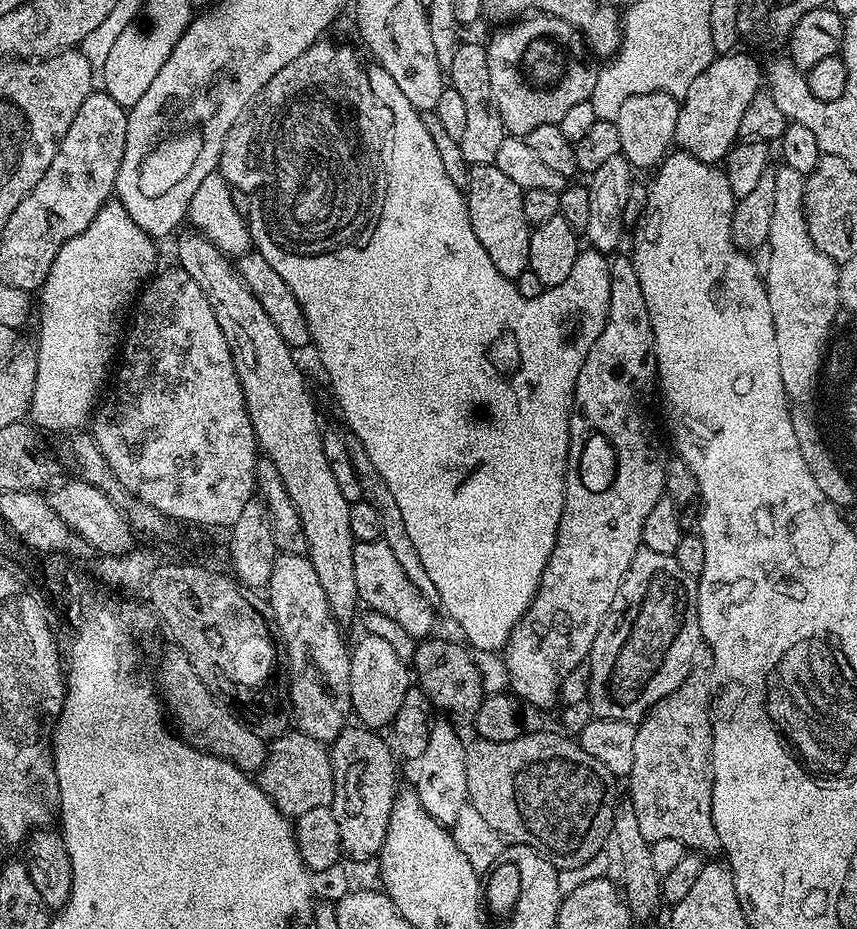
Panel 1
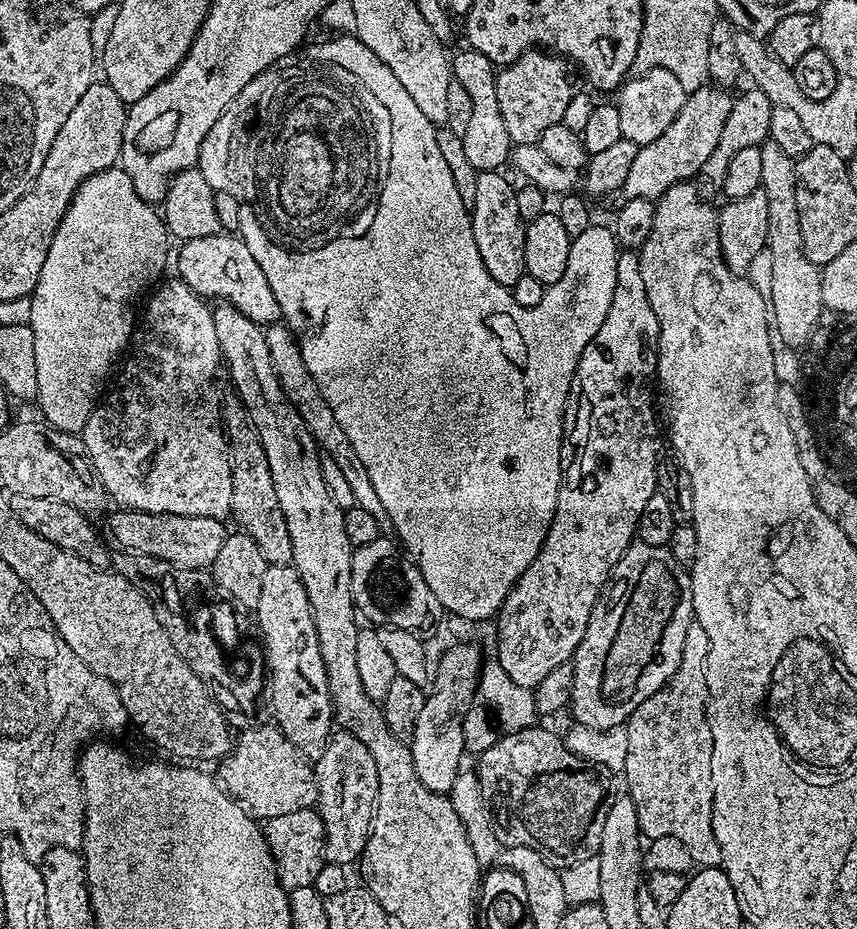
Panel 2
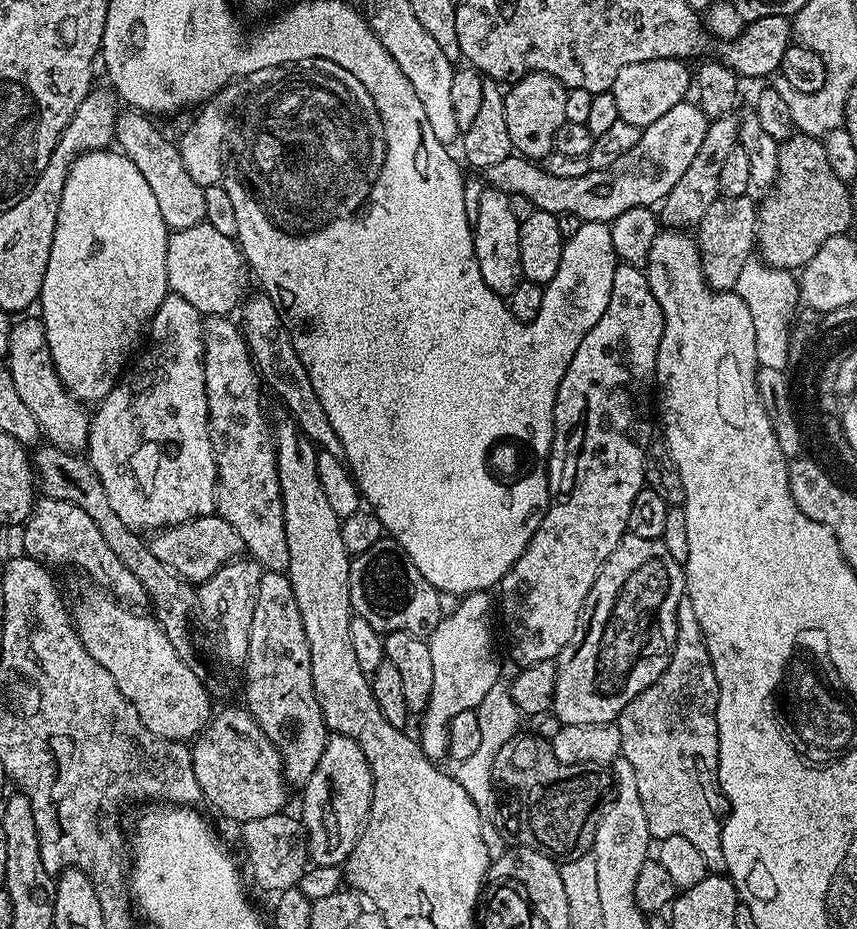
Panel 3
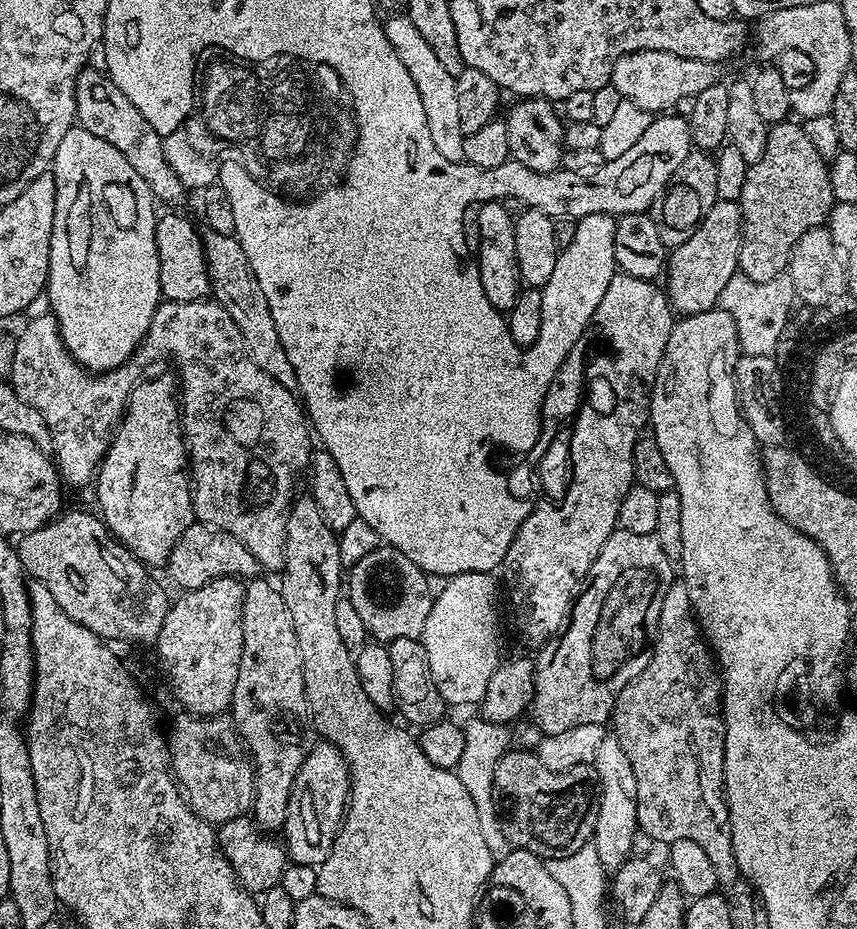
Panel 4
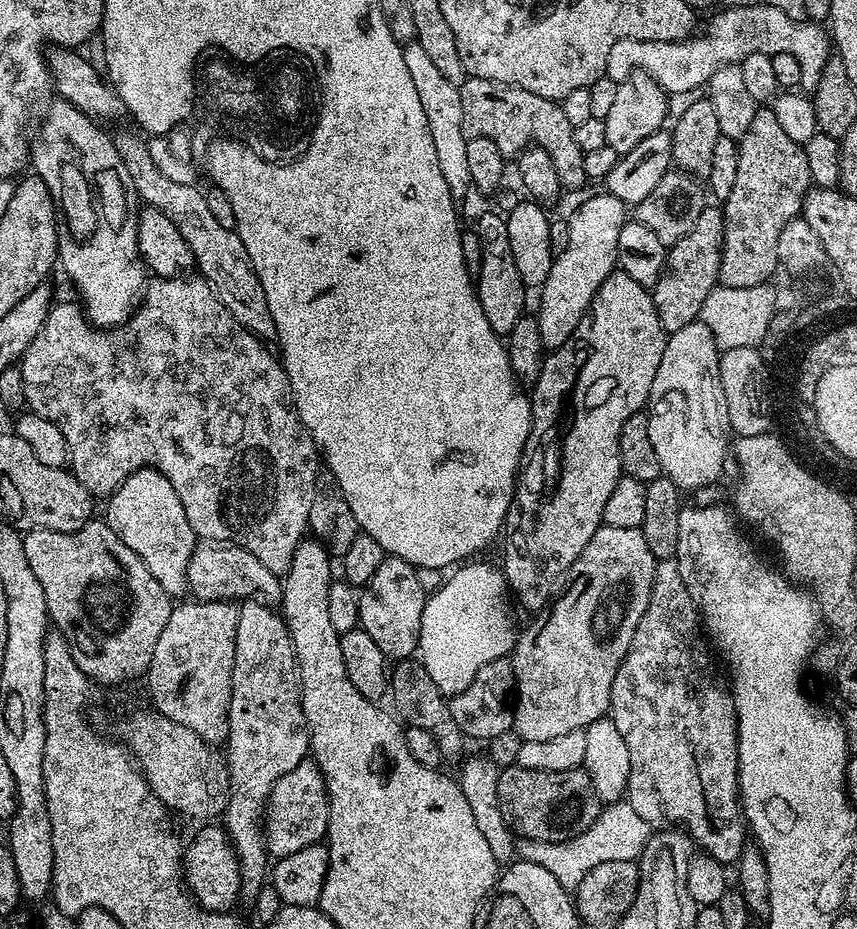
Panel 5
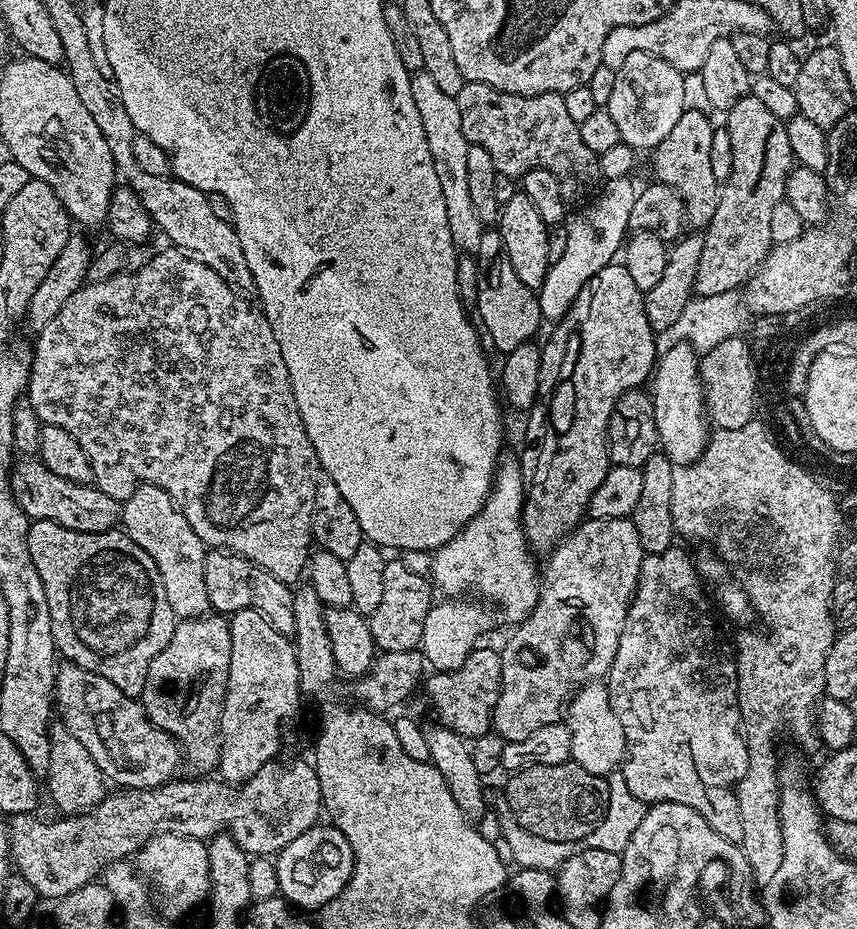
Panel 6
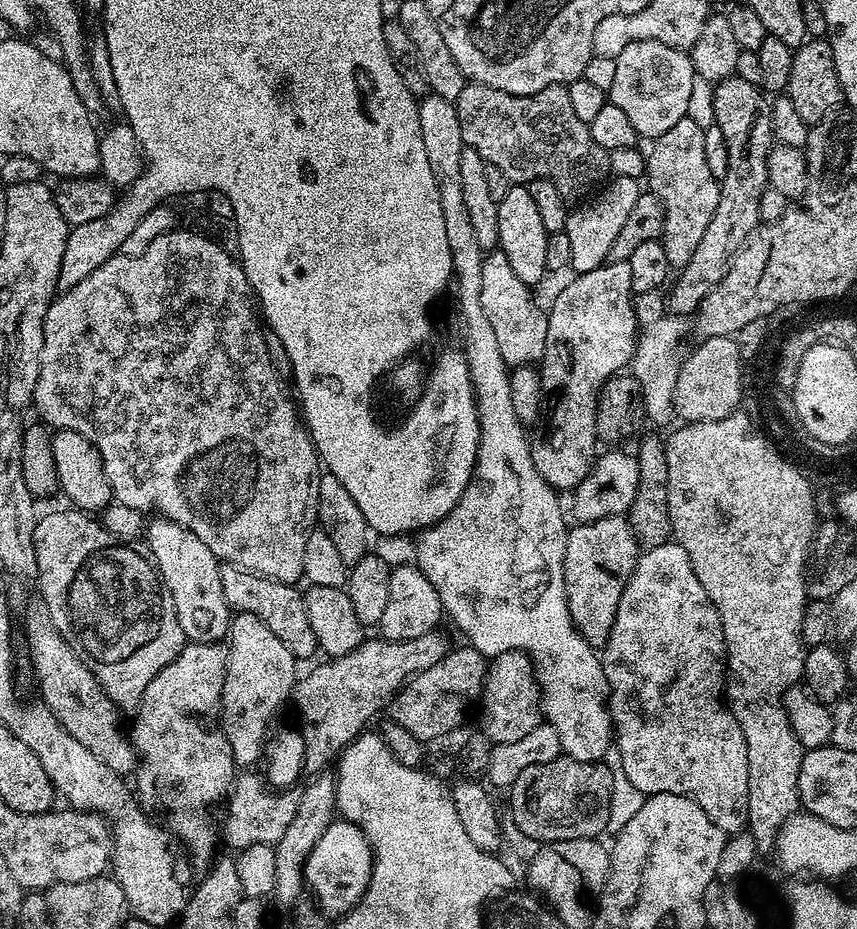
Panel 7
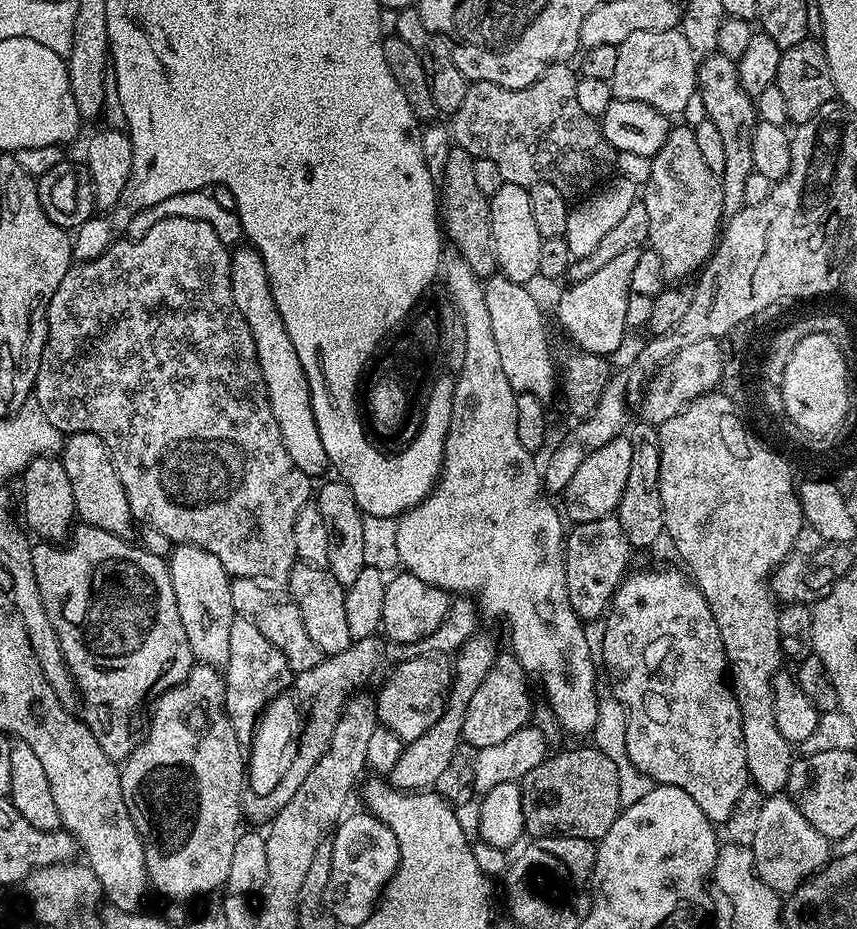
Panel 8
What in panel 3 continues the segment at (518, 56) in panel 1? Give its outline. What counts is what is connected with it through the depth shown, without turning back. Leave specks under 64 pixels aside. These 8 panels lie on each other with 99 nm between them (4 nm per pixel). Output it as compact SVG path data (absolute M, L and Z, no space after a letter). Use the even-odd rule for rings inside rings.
M541 72L528 73L505 91L506 130L513 149L519 155L540 162L554 151L554 134L558 134L558 126L566 120L567 97L568 89L558 82L558 78Z

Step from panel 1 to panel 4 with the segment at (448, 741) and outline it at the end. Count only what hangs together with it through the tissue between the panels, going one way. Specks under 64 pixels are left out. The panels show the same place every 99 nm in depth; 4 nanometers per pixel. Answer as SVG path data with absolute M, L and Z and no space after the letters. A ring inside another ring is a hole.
M486 572L458 574L449 579L443 595L439 595L436 600L432 601L422 639L426 646L426 658L430 658L430 674L434 674L438 694L442 694L445 705L479 705L486 694L490 674L494 674L494 670L498 670L498 666L502 663L502 655L500 656L500 600L496 597L496 584L498 588L497 577Z

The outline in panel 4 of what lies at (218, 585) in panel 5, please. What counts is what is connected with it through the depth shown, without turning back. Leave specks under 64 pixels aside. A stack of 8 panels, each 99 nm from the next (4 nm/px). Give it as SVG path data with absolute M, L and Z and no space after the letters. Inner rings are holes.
M194 522L186 530L186 534L178 538L168 559L166 571L172 575L177 589L187 590L206 586L206 582L214 582L223 576L256 578L261 575L262 569L258 558L254 558L254 554L250 554L250 550L246 550L246 546L242 546L242 542L234 538L234 534L226 534L208 524Z

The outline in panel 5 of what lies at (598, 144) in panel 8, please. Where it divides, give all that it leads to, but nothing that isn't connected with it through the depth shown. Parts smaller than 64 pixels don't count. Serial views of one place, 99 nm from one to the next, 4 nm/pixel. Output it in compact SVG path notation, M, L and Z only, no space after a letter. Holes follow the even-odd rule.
M468 76L464 83L459 85L460 97L462 98L462 130L470 140L474 138L490 138L498 150L506 158L519 157L526 148L537 147L546 150L554 162L554 170L560 179L561 189L580 188L583 184L589 183L586 174L586 162L584 161L584 151L578 146L574 139L574 128L572 123L566 119L563 107L557 101L550 98L542 98L538 94L530 94L530 90L522 90L515 84L499 84L486 78Z

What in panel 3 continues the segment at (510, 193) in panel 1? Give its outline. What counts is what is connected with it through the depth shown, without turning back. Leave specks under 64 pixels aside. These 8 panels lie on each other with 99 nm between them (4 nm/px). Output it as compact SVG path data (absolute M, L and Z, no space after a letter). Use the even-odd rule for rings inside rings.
M485 187L478 202L478 214L472 224L472 241L476 251L478 270L482 270L482 282L490 286L500 296L512 295L513 290L525 279L522 274L522 254L520 253L520 222L510 210L510 196L507 192Z

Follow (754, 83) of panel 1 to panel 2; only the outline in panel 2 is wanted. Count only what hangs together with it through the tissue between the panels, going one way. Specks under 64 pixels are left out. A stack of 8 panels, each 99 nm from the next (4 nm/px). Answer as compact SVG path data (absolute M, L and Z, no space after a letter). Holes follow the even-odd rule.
M705 86L687 93L682 110L678 110L678 118L670 122L666 134L654 142L637 147L634 163L630 165L630 172L626 174L622 187L623 195L627 199L655 202L663 192L670 190L670 186L696 178L692 176L699 177L706 166L706 158L714 154L722 138L722 130L730 118L733 103L733 97L725 89L715 86Z

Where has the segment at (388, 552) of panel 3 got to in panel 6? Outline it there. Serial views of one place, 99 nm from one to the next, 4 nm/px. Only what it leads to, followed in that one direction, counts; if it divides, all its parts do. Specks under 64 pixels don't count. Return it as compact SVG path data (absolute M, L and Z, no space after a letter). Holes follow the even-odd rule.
M400 558L388 560L384 575L382 602L378 610L368 620L372 637L381 653L392 651L410 651L420 648L422 630L426 626L426 616L430 614L434 603L433 585L429 577L419 576L406 570Z

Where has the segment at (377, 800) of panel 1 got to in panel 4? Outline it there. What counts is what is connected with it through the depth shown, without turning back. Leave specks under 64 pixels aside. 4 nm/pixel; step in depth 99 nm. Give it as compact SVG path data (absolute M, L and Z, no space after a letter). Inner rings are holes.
M327 742L313 743L311 750L308 751L306 762L300 767L296 781L292 784L290 806L282 829L282 843L288 850L288 858L291 863L319 866L322 862L326 862L326 858L330 858L336 835L340 833L340 826L346 815L348 797L351 794L352 775L348 769L346 758L332 744Z

